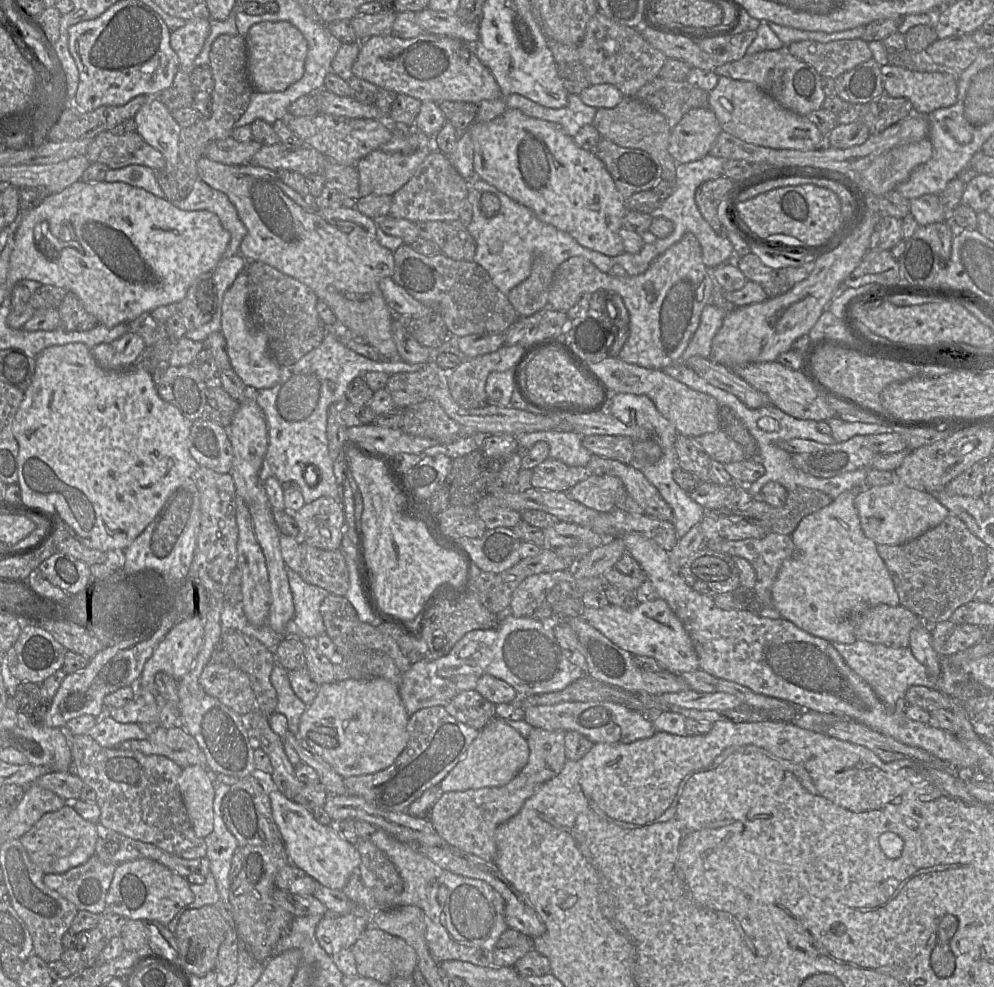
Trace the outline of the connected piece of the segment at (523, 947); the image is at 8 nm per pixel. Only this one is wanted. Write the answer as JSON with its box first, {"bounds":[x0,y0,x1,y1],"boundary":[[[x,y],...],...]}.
{"bounds":[493,927,533,967],"boundary":[[[509,927],[494,947],[493,966],[514,967],[520,958],[533,949],[533,938]]]}

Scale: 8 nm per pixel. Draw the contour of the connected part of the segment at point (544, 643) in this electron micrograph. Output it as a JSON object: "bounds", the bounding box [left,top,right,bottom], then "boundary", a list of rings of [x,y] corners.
{"bounds":[399,614,585,716],"boundary":[[[511,614],[499,616],[499,625],[493,629],[473,630],[466,633],[451,651],[436,660],[422,659],[415,662],[402,673],[399,695],[408,716],[420,709],[432,706],[446,706],[455,696],[466,690],[474,690],[477,681],[484,674],[489,674],[507,682],[518,693],[519,698],[537,694],[558,692],[585,675],[585,671],[570,662],[562,653],[555,638],[551,623],[532,616],[515,617]]]}

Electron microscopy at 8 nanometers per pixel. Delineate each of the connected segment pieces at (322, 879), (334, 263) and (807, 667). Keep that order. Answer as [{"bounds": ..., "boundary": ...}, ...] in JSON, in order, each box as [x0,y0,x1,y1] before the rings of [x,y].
[{"bounds":[267,780,361,890],"boundary":[[[267,780],[267,787],[273,818],[281,833],[290,863],[302,869],[321,885],[343,890],[350,875],[361,864],[361,855],[357,845],[353,845],[343,838],[335,825],[319,824],[311,811],[288,799],[272,781]]]},{"bounds":[196,156,400,361],"boundary":[[[201,156],[196,162],[196,169],[202,181],[227,196],[246,227],[247,234],[238,251],[243,258],[268,264],[307,285],[318,299],[330,307],[337,322],[356,335],[356,339],[364,339],[384,361],[400,360],[391,334],[391,324],[396,315],[387,306],[379,288],[380,280],[393,274],[394,256],[378,242],[373,219],[355,208],[319,208],[310,197],[303,197],[284,184],[275,171],[250,163],[226,165]]]},{"bounds":[619,534,978,775],"boundary":[[[625,534],[619,538],[625,544],[626,553],[639,563],[647,579],[653,583],[658,597],[668,603],[682,622],[698,655],[700,669],[717,678],[746,686],[755,693],[788,701],[806,711],[835,714],[855,720],[901,743],[929,752],[939,760],[949,763],[957,772],[978,775],[976,756],[954,734],[931,723],[911,720],[903,712],[889,712],[872,687],[846,664],[831,642],[811,635],[783,618],[765,618],[749,609],[720,609],[716,607],[713,597],[695,591],[679,572],[672,570],[669,552],[656,542],[636,534]]]}]

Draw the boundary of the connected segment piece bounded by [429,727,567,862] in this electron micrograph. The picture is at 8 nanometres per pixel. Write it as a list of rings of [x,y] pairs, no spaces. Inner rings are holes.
[[[533,727],[526,738],[530,751],[527,764],[503,786],[443,793],[429,813],[429,820],[439,836],[448,845],[494,862],[497,856],[496,829],[515,816],[542,784],[563,770],[567,760],[565,733],[563,730],[548,731]]]

